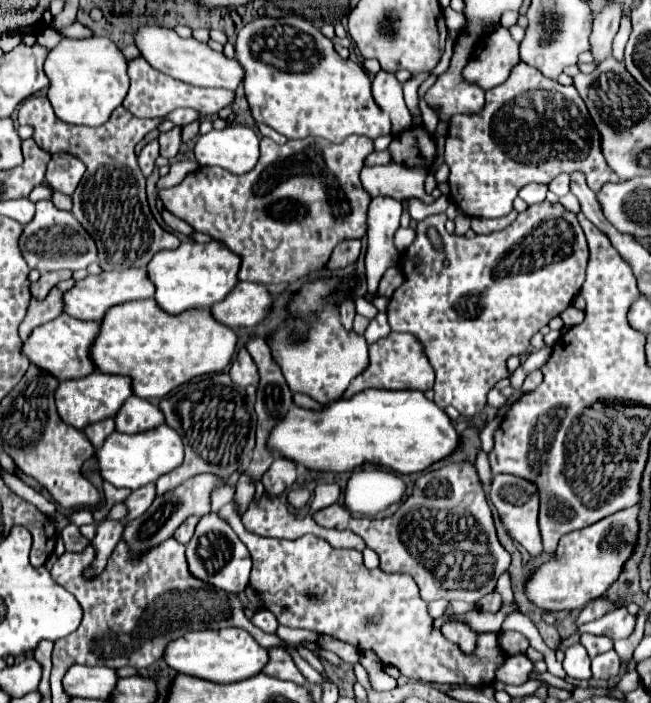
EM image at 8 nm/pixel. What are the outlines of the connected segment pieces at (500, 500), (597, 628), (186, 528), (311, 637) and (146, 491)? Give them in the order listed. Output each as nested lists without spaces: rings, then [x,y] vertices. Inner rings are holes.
[[[497,474],[493,478],[489,498],[495,504],[495,508],[499,510],[499,516],[503,520],[507,532],[511,534],[511,538],[515,538],[531,556],[539,556],[543,552],[543,546],[541,546],[541,534],[539,534],[539,524],[537,524],[537,518],[539,518],[537,486],[533,486],[533,482],[525,482],[523,478],[517,478],[513,474]]]
[[[619,608],[619,610],[613,610],[613,612],[607,612],[603,618],[599,620],[593,620],[589,624],[583,624],[577,628],[579,634],[589,633],[597,634],[597,636],[607,636],[611,640],[617,640],[617,638],[627,638],[631,636],[635,628],[635,616],[631,616],[627,612],[627,608]]]
[[[189,516],[189,518],[187,518],[187,520],[185,520],[177,530],[175,530],[173,538],[175,538],[177,542],[181,542],[181,544],[187,544],[187,542],[193,538],[193,532],[195,532],[197,522],[199,522],[197,516]]]
[[[279,625],[276,634],[284,642],[291,645],[296,645],[304,641],[319,644],[319,638],[321,638],[321,634],[319,634],[319,632],[307,629],[293,629],[283,625]]]
[[[147,484],[147,486],[139,488],[139,490],[133,490],[131,496],[125,500],[125,506],[127,506],[129,512],[127,512],[125,520],[121,520],[121,522],[127,524],[133,518],[139,518],[141,514],[145,514],[145,510],[151,506],[153,498],[155,498],[155,484]]]

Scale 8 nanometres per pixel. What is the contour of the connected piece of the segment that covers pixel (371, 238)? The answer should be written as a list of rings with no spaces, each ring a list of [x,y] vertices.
[[[385,196],[371,200],[367,212],[367,254],[365,276],[369,294],[377,292],[383,272],[398,261],[399,251],[393,244],[393,236],[401,220],[401,202]]]

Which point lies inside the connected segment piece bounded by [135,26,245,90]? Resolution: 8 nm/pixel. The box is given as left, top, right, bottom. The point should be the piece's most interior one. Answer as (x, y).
(193, 62)

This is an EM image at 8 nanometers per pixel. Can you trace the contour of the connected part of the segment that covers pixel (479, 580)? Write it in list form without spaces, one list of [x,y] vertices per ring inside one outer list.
[[[469,462],[449,464],[437,472],[423,474],[415,482],[411,498],[403,502],[391,518],[357,520],[339,504],[315,512],[313,518],[325,528],[351,530],[361,536],[365,544],[379,554],[379,568],[383,572],[413,576],[425,602],[443,598],[477,604],[485,594],[495,590],[497,578],[511,564],[511,554],[497,538],[493,514],[477,470]]]

